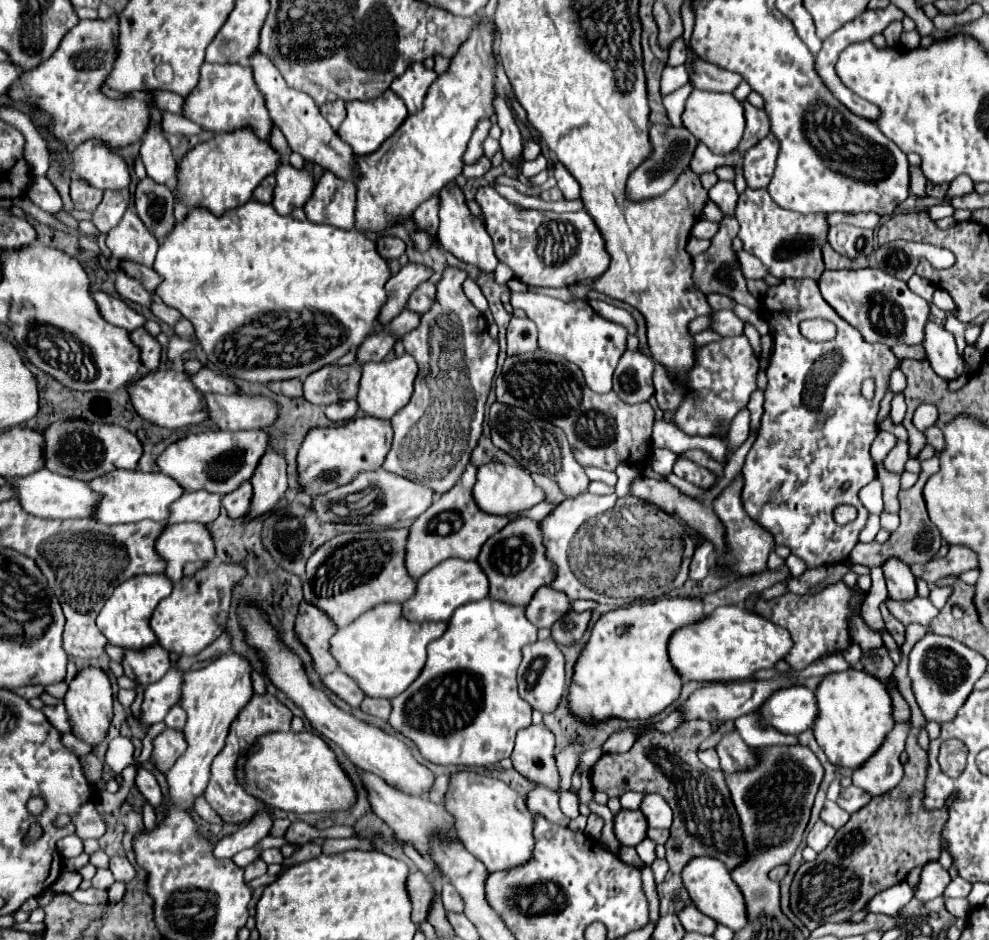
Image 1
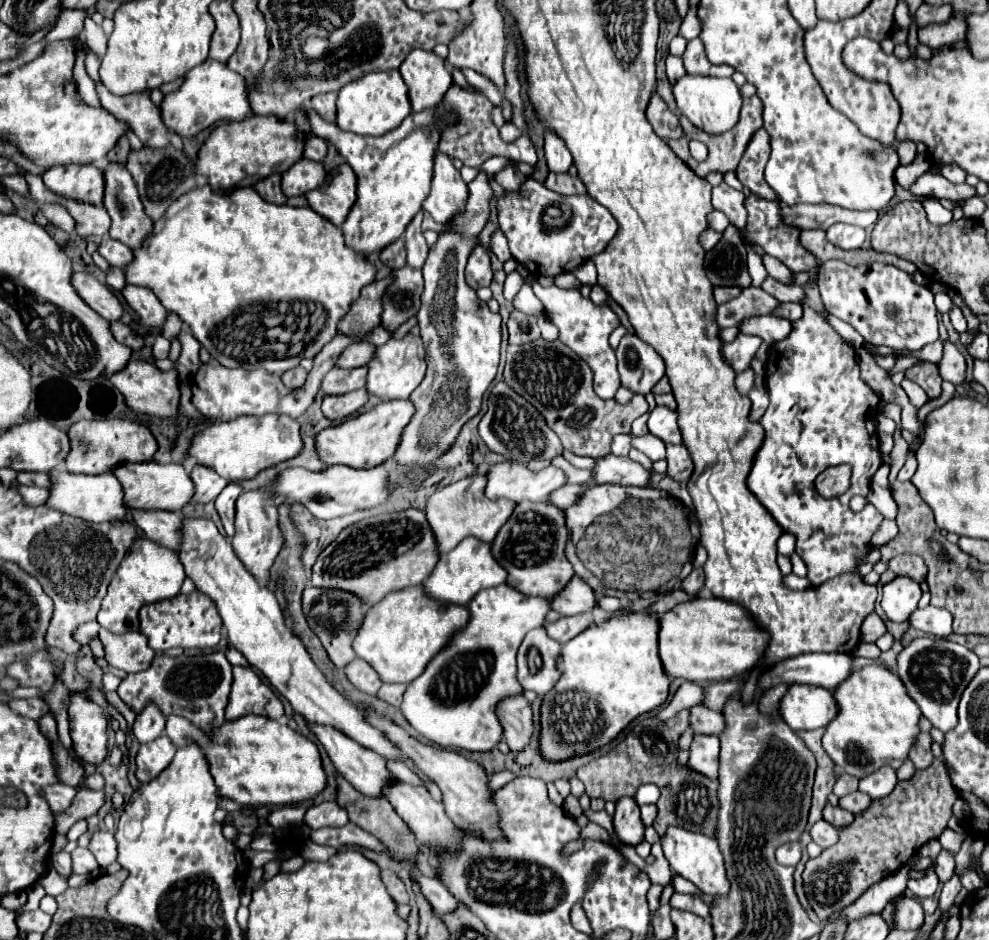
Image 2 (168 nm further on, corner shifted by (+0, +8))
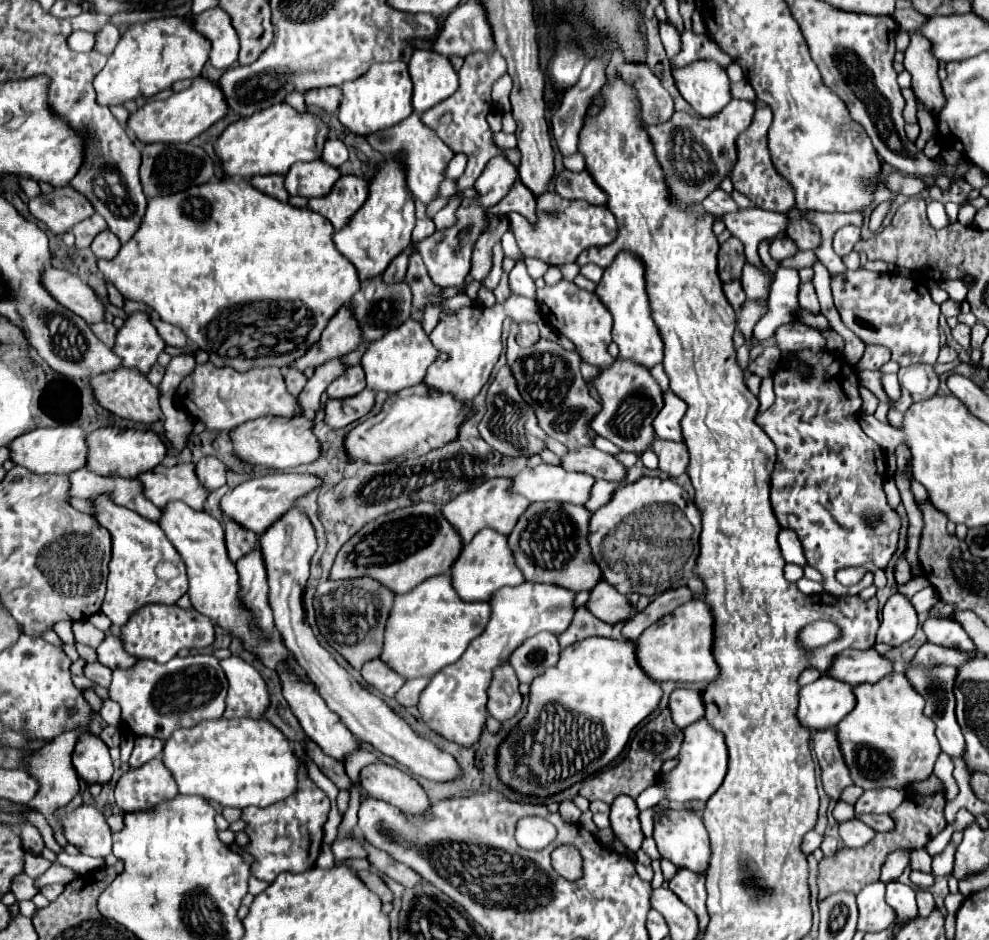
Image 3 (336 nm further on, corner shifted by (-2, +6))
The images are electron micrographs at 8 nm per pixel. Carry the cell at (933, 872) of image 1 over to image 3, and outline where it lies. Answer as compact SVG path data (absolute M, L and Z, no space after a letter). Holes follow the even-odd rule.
M912 872L910 880L916 888L930 888L934 886L934 876L932 874L924 874L924 872Z

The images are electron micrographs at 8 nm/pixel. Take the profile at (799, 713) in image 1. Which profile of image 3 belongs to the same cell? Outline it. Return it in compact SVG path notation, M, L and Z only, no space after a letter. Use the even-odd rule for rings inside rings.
M820 676L816 682L800 690L796 718L810 730L828 730L850 714L854 704L852 686L828 676Z

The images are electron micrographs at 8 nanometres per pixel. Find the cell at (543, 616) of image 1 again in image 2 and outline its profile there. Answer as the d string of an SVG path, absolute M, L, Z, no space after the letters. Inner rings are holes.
M578 576L572 578L572 582L560 594L556 594L556 598L552 598L552 610L560 612L562 616L590 612L592 608L596 608L596 604L598 604L598 598L594 590Z

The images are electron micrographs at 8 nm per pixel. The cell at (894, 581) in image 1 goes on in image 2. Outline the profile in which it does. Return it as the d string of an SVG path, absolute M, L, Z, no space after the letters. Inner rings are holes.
M898 576L894 582L884 586L882 610L892 622L906 622L912 610L916 610L920 596L922 590L914 580L906 576Z

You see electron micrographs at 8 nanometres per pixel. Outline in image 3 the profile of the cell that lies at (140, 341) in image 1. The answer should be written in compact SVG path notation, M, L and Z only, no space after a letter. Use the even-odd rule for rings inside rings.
M98 322L98 324L92 324L92 330L94 330L94 334L98 334L98 338L106 344L106 346L110 346L110 348L114 348L114 340L116 340L116 326L112 324L112 322Z

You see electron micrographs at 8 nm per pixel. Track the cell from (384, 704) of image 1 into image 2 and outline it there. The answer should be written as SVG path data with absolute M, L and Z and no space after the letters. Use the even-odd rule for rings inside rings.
M384 684L380 688L380 692L378 692L378 698L386 700L392 706L400 706L404 692L406 692L406 686L404 684Z

